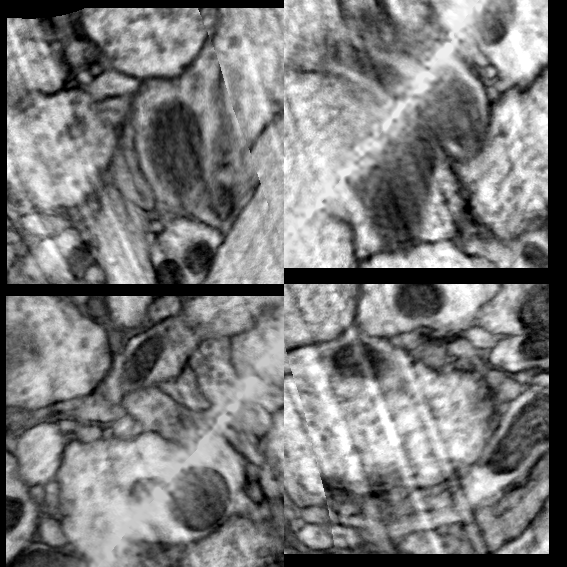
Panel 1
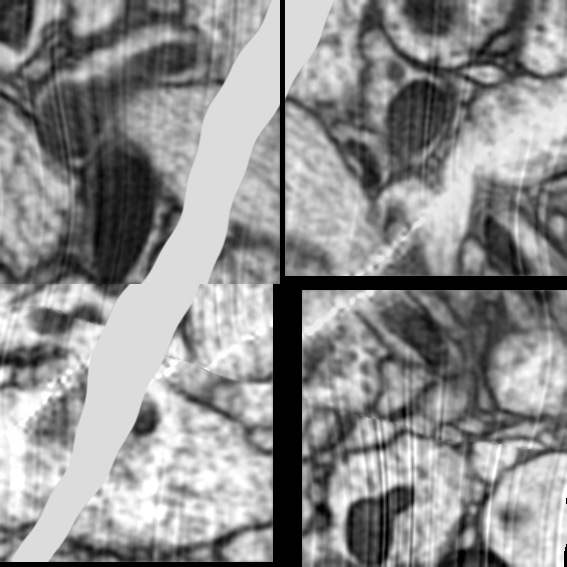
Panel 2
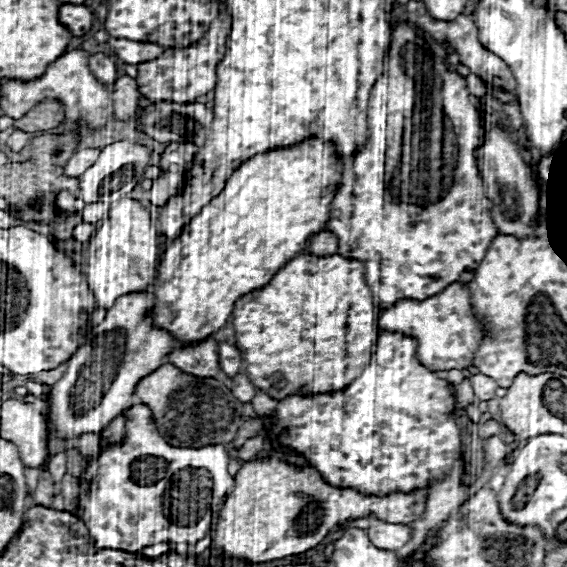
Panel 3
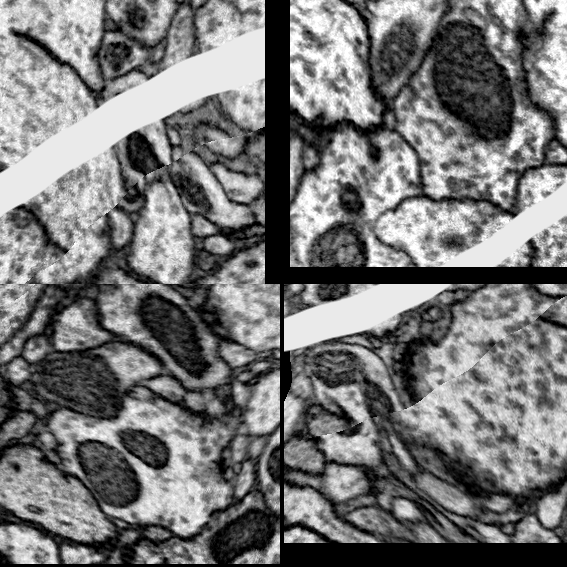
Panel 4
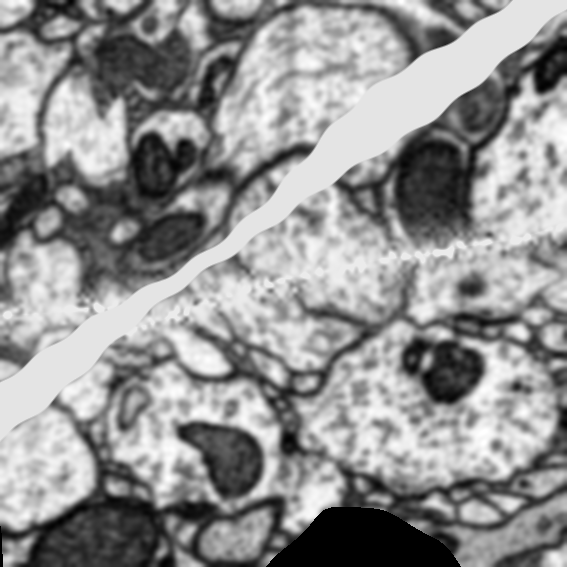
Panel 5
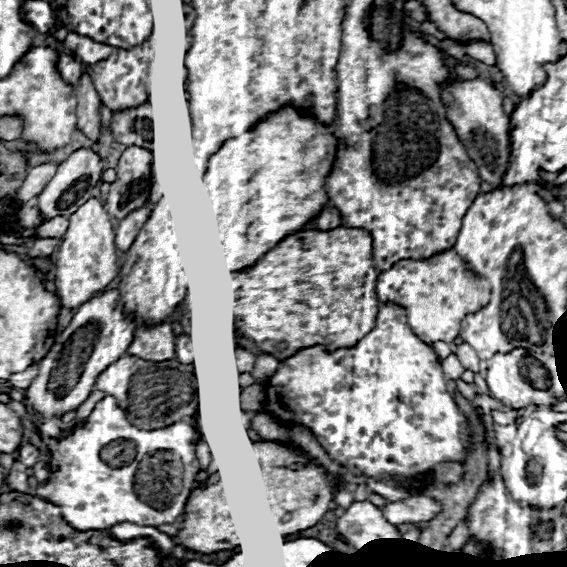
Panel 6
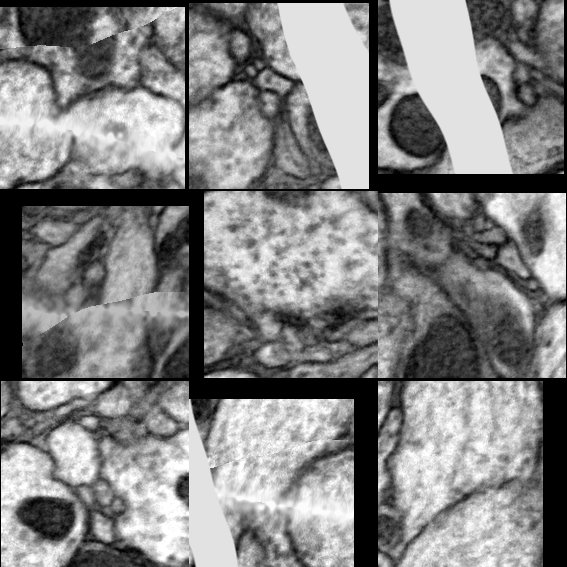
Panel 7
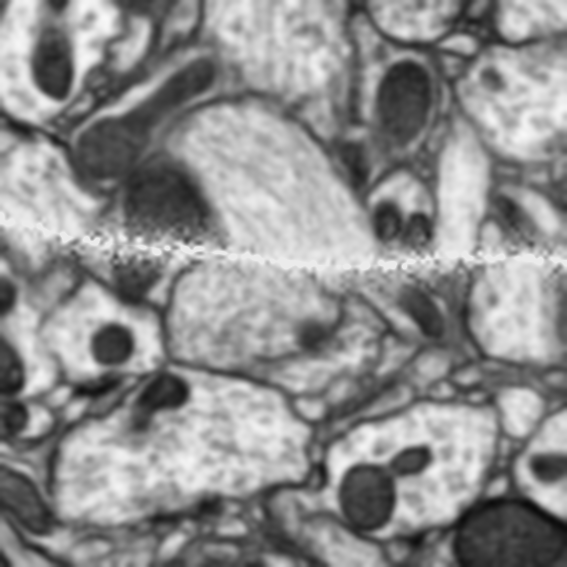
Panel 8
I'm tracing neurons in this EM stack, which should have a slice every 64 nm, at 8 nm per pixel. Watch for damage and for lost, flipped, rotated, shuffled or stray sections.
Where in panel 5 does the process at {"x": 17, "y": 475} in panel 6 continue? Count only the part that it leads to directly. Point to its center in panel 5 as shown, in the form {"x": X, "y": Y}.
{"x": 114, "y": 485}

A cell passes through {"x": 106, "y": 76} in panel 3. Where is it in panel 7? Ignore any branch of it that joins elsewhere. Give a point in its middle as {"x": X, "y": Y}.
{"x": 269, "y": 104}

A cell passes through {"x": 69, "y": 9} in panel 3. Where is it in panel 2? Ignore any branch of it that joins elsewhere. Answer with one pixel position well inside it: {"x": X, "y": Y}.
{"x": 502, "y": 43}

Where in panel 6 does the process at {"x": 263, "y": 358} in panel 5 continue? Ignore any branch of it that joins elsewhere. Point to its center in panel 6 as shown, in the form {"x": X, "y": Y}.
{"x": 187, "y": 349}

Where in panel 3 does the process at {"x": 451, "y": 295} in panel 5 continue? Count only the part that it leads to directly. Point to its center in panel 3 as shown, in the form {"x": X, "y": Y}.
{"x": 447, "y": 334}

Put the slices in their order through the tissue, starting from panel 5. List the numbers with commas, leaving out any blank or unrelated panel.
5, 2, 8, 1, 7, 4, 6, 3

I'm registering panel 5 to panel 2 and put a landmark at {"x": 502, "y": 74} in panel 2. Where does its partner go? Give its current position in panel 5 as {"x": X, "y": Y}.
{"x": 47, "y": 26}

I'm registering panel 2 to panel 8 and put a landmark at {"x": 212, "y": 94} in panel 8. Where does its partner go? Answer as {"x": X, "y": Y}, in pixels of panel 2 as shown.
{"x": 183, "y": 79}

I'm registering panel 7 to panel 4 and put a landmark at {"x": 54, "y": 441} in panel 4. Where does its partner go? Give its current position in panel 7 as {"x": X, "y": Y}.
{"x": 514, "y": 78}

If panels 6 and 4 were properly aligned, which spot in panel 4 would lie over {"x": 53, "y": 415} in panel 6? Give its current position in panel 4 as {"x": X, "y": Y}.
{"x": 211, "y": 406}

